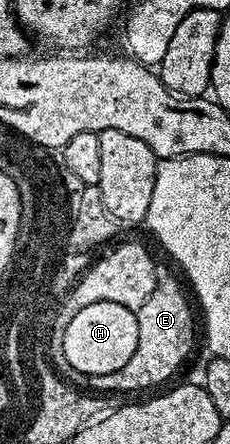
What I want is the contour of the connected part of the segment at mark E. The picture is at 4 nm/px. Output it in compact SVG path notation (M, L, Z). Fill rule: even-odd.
M164 266L156 267L156 278L158 281L152 294L148 294L144 306L136 309L138 337L136 350L132 350L132 358L128 358L128 362L124 362L120 370L103 376L88 376L80 380L82 384L97 385L98 388L112 388L118 394L142 392L145 388L154 388L157 384L164 383L182 363L181 368L191 359L190 351L194 348L196 312L195 309L194 312L190 309L190 304L186 301L187 289L185 287L182 289L178 285L177 278Z

